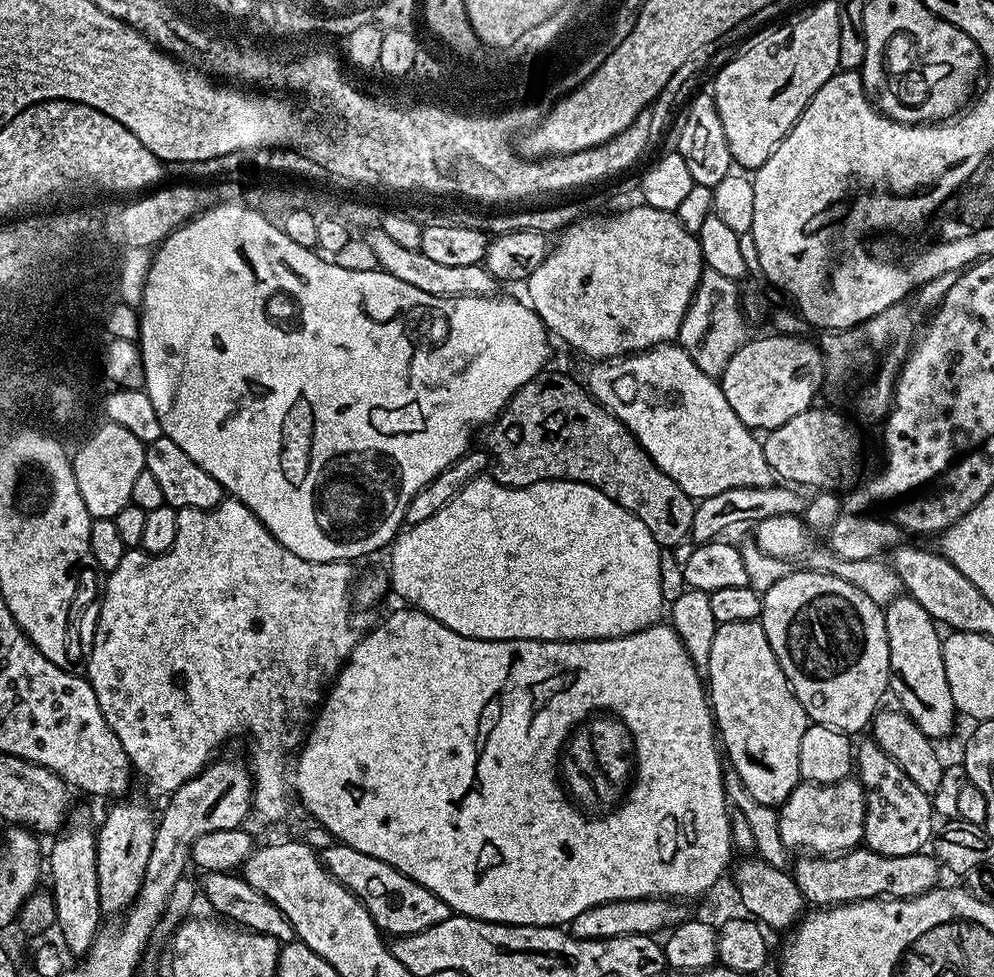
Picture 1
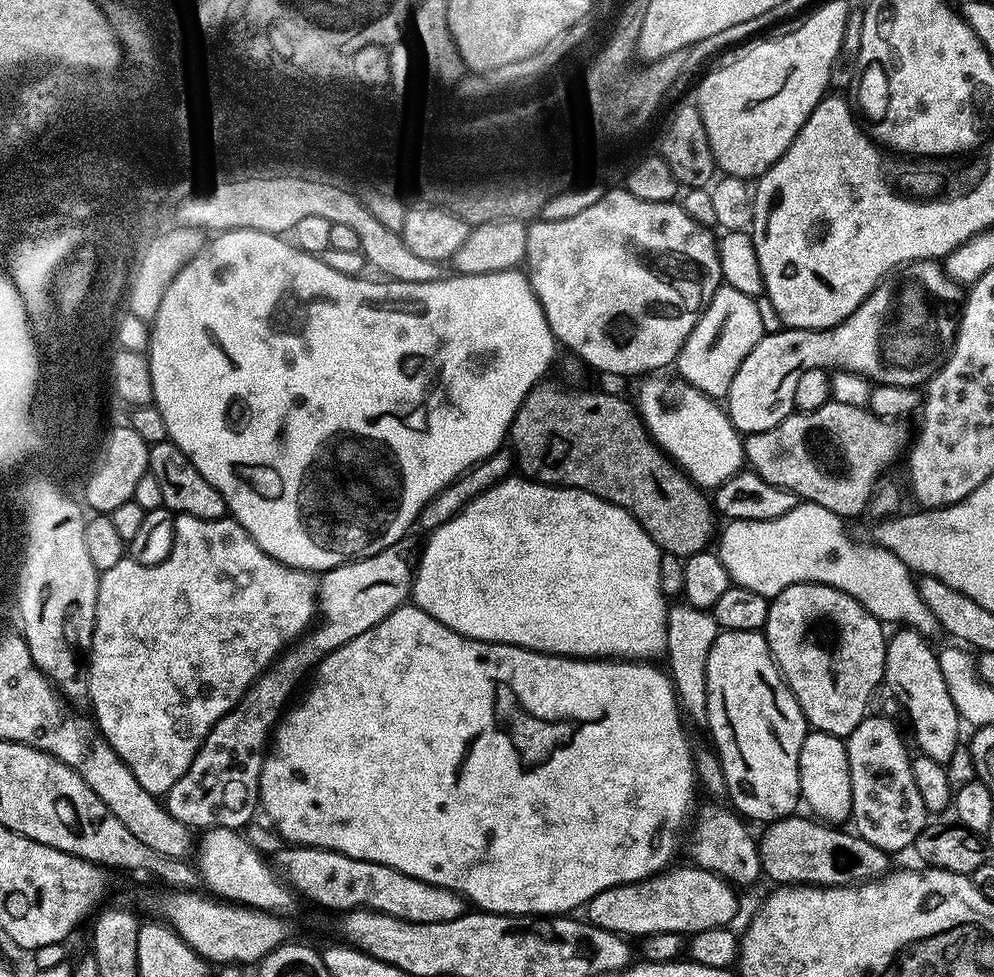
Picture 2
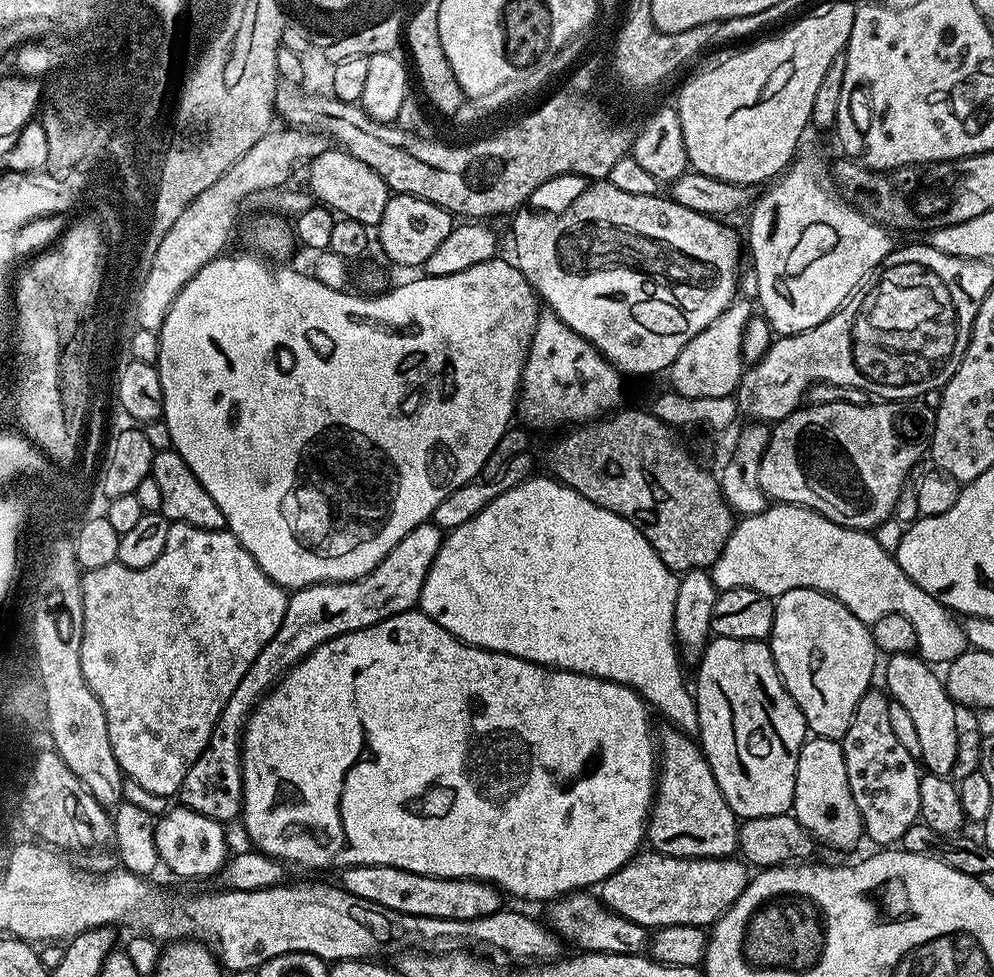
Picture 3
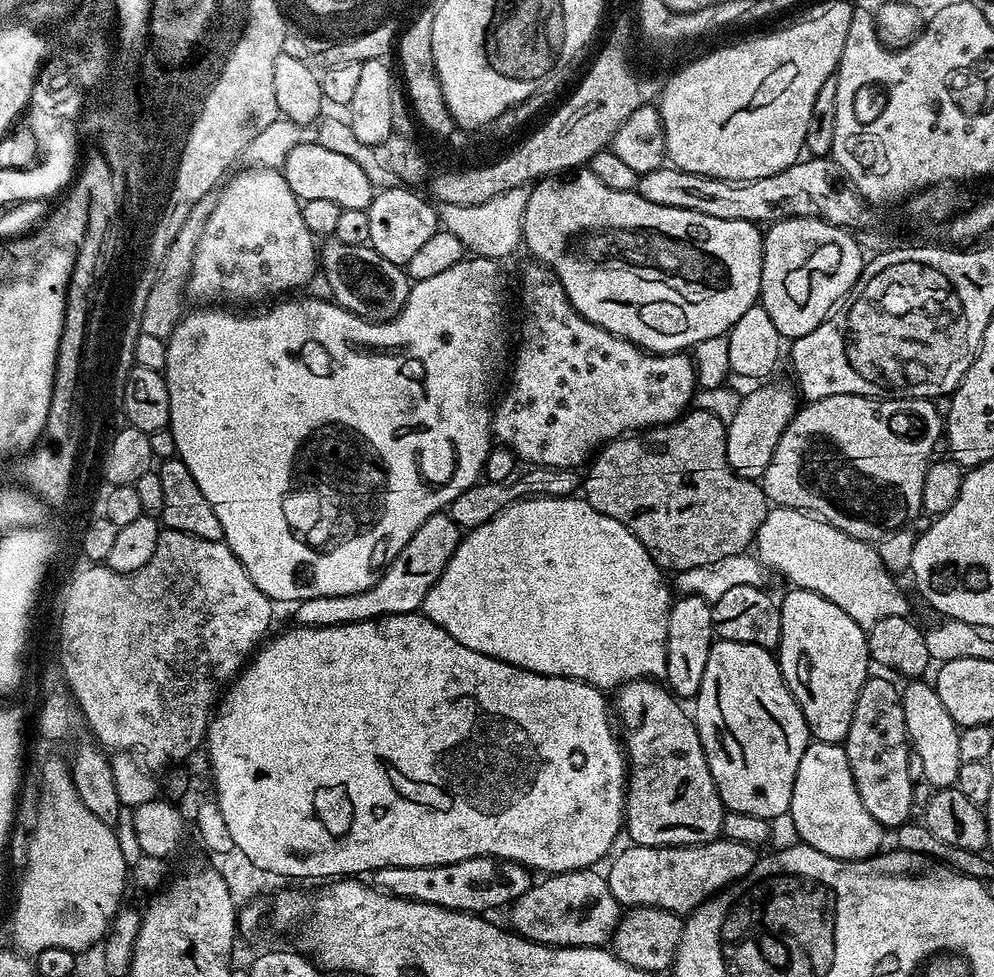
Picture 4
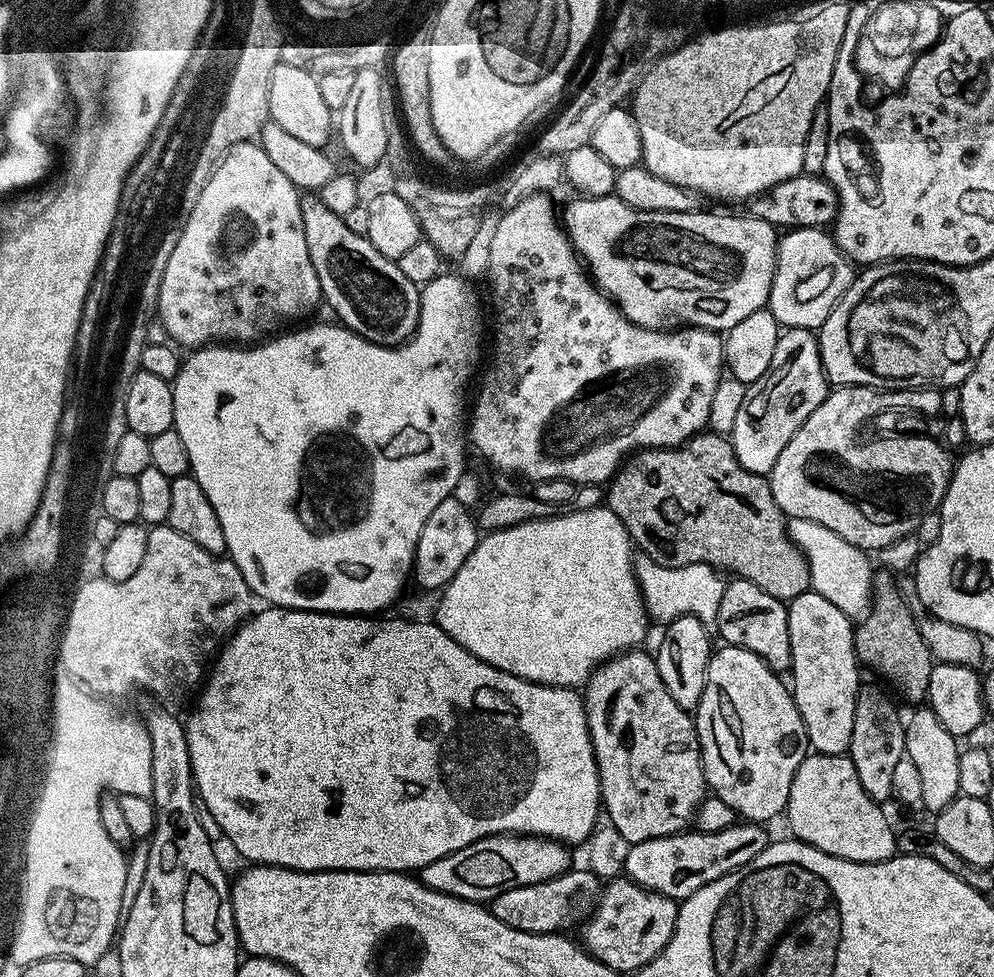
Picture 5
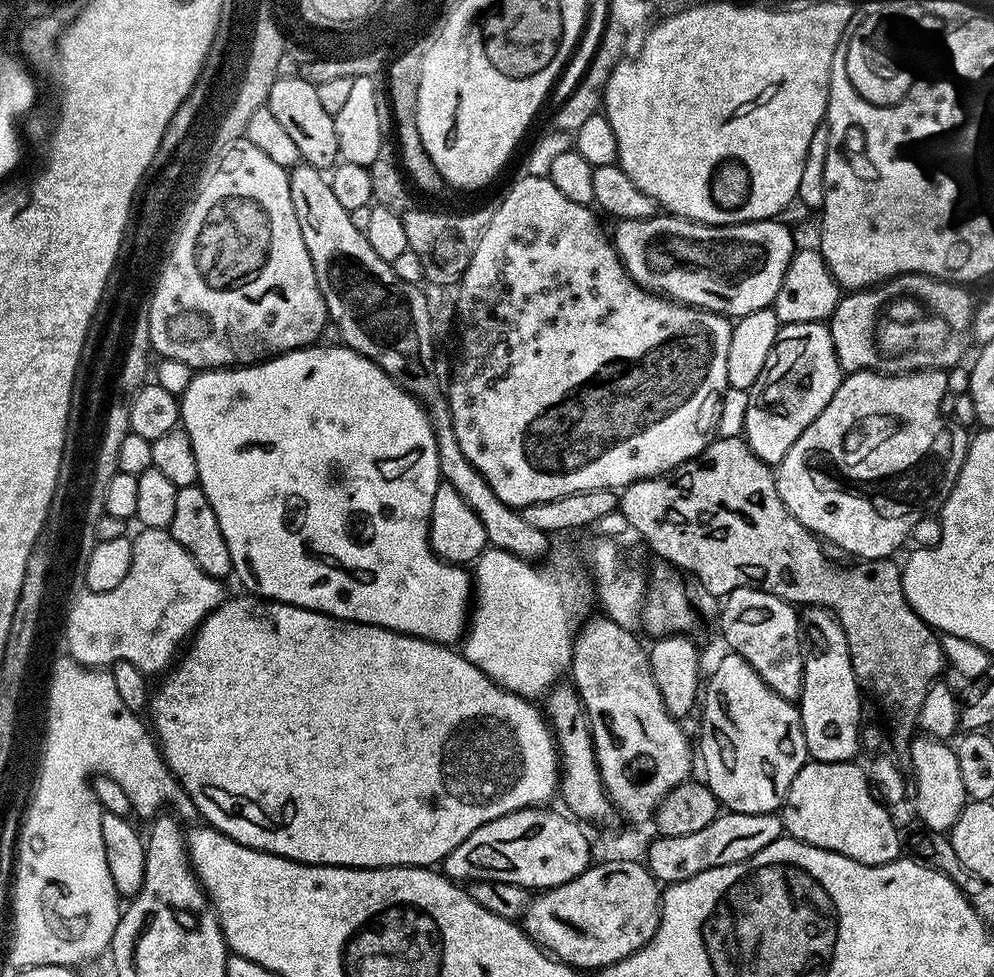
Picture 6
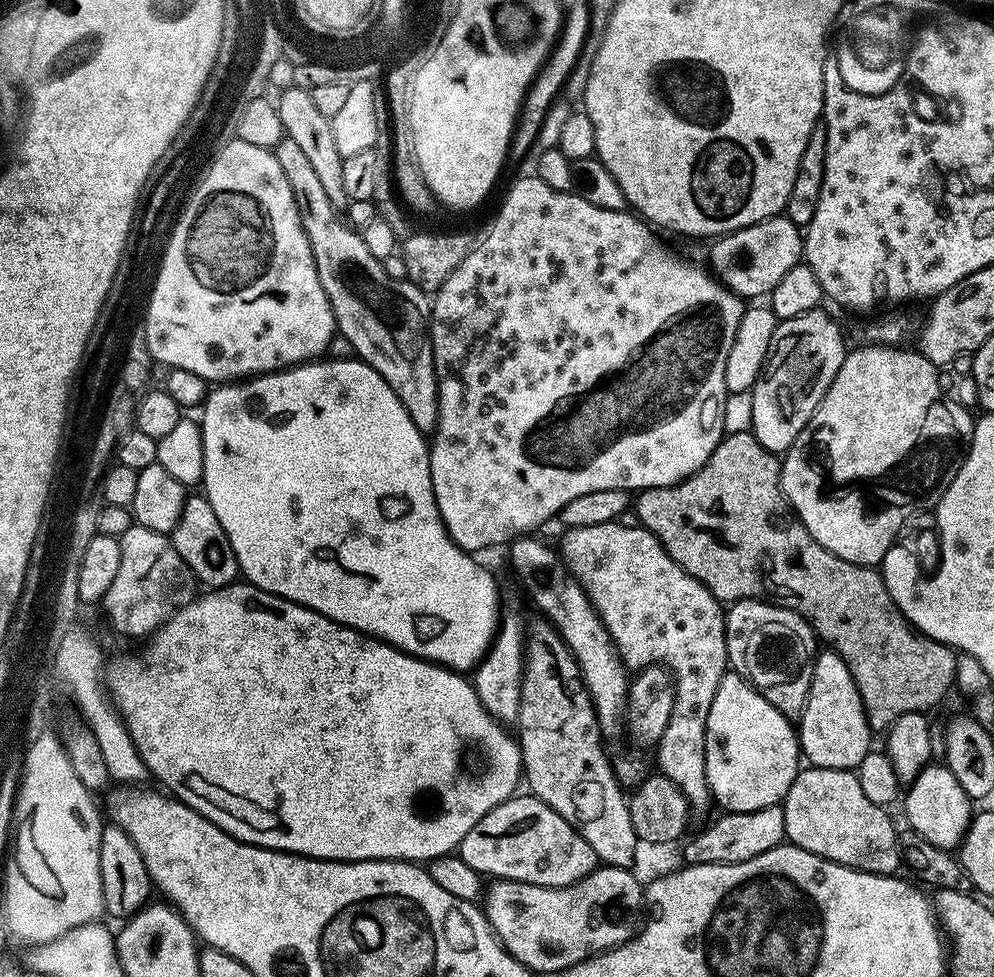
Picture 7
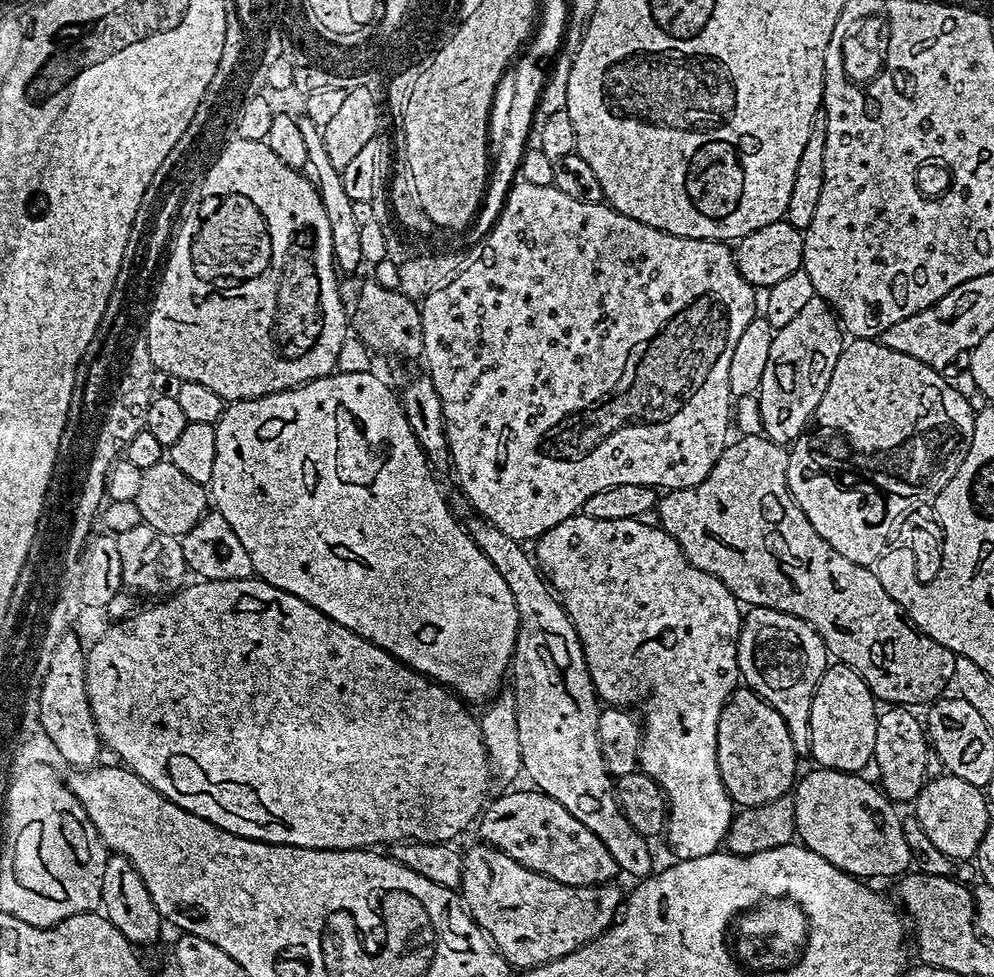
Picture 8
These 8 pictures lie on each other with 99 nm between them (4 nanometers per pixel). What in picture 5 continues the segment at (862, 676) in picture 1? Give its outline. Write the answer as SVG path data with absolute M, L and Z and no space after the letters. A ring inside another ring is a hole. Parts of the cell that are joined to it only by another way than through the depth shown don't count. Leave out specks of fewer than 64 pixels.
M806 591L787 601L790 626L790 696L802 714L806 744L813 753L843 756L851 746L855 698L862 685L853 621L822 594Z

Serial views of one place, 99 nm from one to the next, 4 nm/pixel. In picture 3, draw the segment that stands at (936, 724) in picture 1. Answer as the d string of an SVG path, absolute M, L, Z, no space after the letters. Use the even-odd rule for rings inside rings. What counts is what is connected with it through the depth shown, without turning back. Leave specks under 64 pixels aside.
M911 652L888 656L886 662L888 662L888 665L885 668L883 665L882 676L884 672L884 680L888 683L888 688L886 687L887 695L902 704L903 709L910 714L914 726L917 727L919 745L922 746L920 760L923 767L931 775L948 776L955 764L955 755L958 751L959 731L958 725L956 726L956 711L958 711L958 708L948 696L948 691L944 688L943 679L939 675L936 677L937 669L933 665L927 664L925 660L920 659L919 655Z

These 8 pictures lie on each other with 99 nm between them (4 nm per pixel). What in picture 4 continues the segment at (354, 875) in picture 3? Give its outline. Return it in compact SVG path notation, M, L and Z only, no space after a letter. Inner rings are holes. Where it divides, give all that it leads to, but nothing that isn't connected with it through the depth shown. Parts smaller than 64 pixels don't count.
M475 856L462 862L434 866L377 868L374 873L375 887L382 892L389 892L391 896L473 914L484 914L487 908L500 908L503 904L504 907L511 905L513 900L526 894L533 883L534 876L529 869L512 860L497 860L494 856Z

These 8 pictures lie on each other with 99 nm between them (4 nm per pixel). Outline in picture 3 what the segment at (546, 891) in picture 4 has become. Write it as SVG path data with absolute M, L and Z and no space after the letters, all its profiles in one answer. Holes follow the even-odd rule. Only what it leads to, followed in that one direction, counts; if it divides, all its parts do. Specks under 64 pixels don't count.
M588 890L570 892L549 903L547 923L561 941L577 944L577 949L584 952L605 952L606 954L622 954L623 956L641 955L649 947L650 932L638 922L630 922L630 918L622 918L622 914L612 911L600 901L599 895Z

